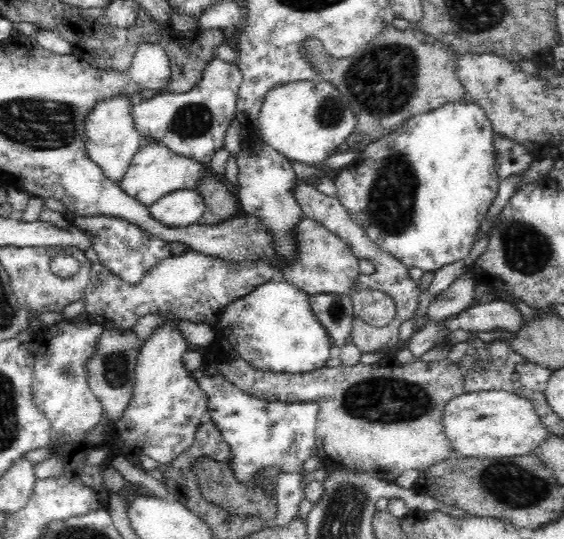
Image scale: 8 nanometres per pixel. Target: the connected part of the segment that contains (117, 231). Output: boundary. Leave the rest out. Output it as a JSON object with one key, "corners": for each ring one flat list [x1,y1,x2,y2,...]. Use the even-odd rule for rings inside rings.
{"corners":[[98,215,73,216,70,221,79,231,92,235,92,247,95,249,100,263,127,283,138,283,158,260,172,255,169,250,170,242,125,221,125,219]]}

